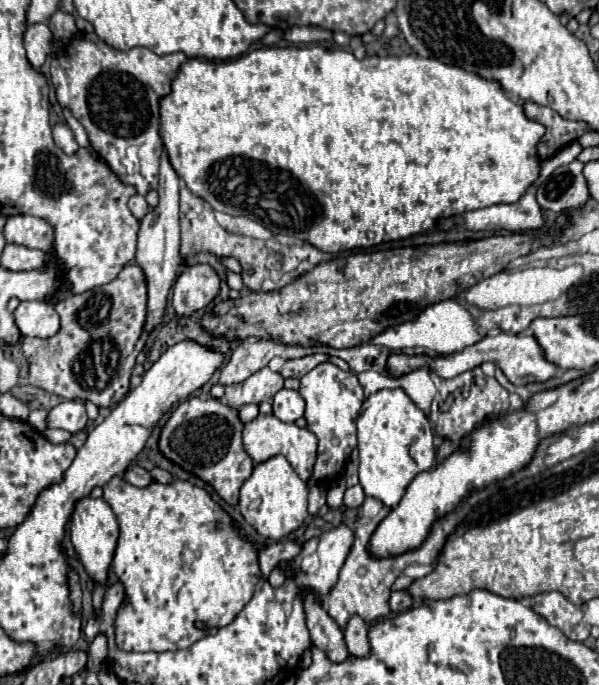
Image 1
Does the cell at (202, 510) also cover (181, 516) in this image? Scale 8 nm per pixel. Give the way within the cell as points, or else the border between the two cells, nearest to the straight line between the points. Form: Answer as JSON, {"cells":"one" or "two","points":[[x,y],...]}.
{"cells":"one","points":[[194,518]]}

